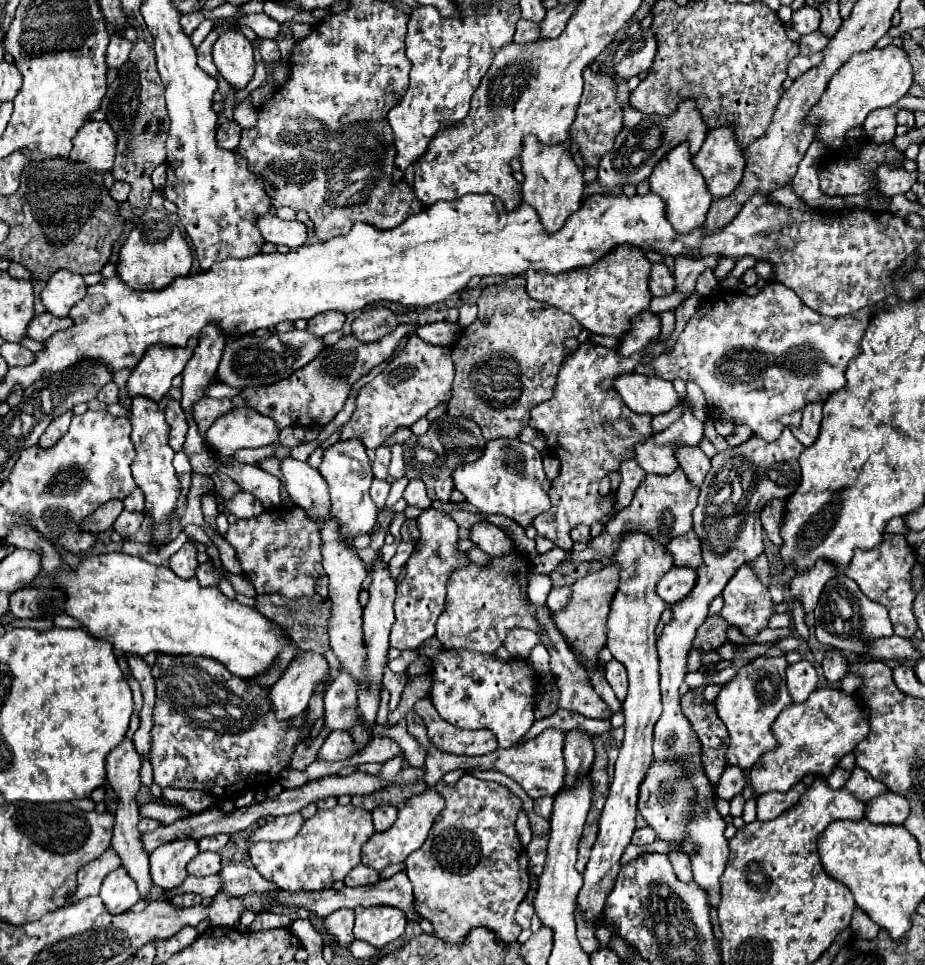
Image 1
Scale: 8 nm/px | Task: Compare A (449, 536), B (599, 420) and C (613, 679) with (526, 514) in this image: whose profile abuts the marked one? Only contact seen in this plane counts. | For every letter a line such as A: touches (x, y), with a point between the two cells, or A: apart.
A: apart
B: touches (549, 506)
C: apart

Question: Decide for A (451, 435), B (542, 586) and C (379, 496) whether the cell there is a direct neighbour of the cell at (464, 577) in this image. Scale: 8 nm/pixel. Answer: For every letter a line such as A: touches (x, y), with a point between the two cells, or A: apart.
A: apart
B: touches (526, 585)
C: apart

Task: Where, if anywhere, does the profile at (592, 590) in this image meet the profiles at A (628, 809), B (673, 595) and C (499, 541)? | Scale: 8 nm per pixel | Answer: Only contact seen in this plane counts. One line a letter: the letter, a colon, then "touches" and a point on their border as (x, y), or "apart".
A: touches (611, 600)
B: apart
C: apart

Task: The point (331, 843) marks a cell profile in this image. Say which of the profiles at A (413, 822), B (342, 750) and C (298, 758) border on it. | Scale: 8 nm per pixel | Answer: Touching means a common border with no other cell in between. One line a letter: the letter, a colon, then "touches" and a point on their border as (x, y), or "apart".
A: touches (363, 846)
B: apart
C: apart

